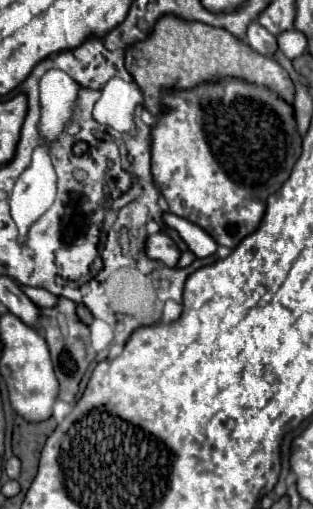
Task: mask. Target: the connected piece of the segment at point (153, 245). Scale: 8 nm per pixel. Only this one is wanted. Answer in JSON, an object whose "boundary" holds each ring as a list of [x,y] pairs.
{"boundary":[[[158,232],[158,234],[152,234],[146,238],[146,254],[148,254],[148,258],[160,260],[170,268],[174,268],[180,258],[178,246],[164,232]]]}

